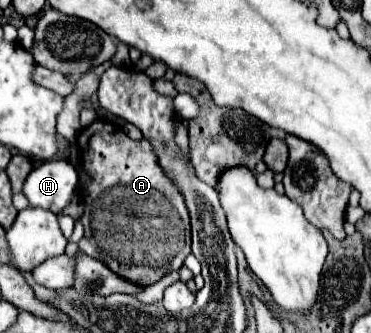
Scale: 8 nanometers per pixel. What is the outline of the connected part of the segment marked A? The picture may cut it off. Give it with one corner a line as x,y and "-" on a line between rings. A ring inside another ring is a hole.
95,120
89,128
81,130
79,150
79,164
89,176
89,182
81,184
83,216
79,222
85,228
85,236
79,242
79,250
137,286
149,286
161,276
179,270
185,256
191,252
189,214
183,204
183,196
165,176
163,168
159,168
157,156
151,152
147,140
131,140
119,126

